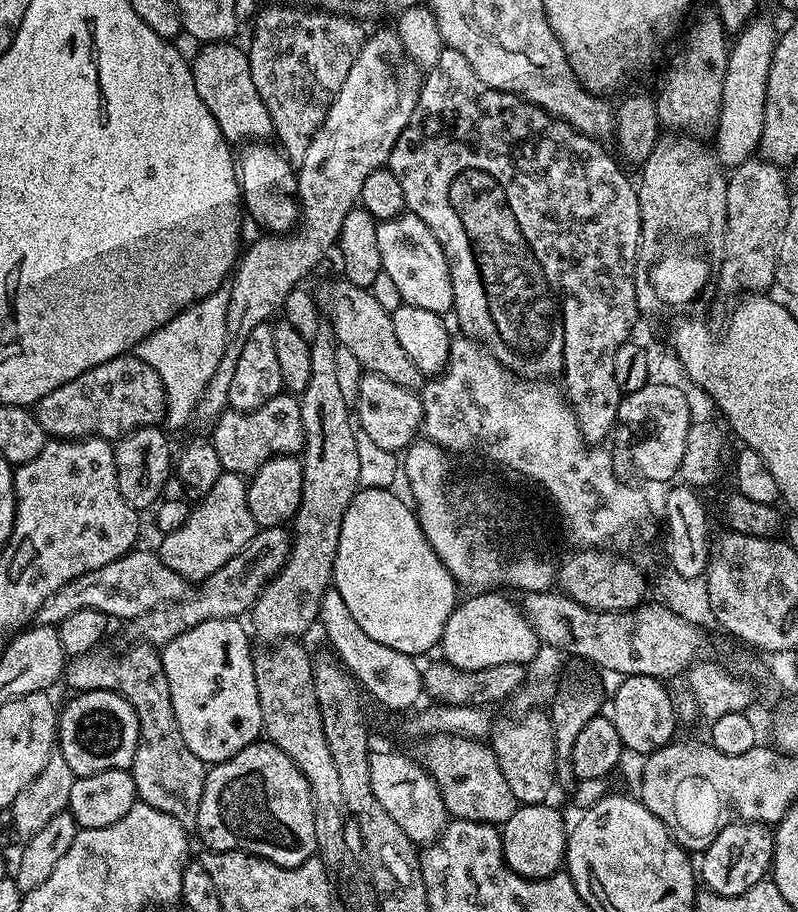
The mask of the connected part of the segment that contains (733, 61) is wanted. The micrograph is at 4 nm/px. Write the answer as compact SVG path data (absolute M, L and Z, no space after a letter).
M753 18L735 33L728 50L726 78L722 82L722 106L714 133L714 151L725 170L751 159L759 149L766 118L766 86L774 58L778 28L768 20Z

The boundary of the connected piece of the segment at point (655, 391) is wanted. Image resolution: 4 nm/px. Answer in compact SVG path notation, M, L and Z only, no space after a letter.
M649 382L642 386L642 390L621 395L618 414L616 415L615 431L620 432L620 440L624 443L624 448L628 451L628 456L632 459L632 464L648 480L653 480L656 484L667 485L677 479L680 467L682 466L682 452L686 450L686 434L688 426L694 419L692 408L688 405L688 396L680 388L675 388L672 384L656 384Z

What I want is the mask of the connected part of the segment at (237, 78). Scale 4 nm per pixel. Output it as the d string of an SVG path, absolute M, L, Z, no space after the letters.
M236 42L204 44L196 57L191 57L190 67L198 98L206 102L206 110L214 114L214 122L222 134L233 146L243 146L249 142L264 142L273 135L270 114L266 102L258 98L258 89L254 87L254 78L250 78L248 53Z

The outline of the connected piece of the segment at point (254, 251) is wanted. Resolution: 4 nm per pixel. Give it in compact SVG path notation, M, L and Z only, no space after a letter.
M395 31L376 32L373 36L371 33L365 39L358 58L354 58L354 66L350 66L350 74L346 74L346 82L342 82L342 90L338 90L322 126L310 142L310 150L306 150L306 158L298 165L296 181L302 217L298 227L287 234L261 235L261 240L254 241L249 248L247 245L238 262L229 289L226 350L222 362L218 362L218 370L214 370L214 378L206 384L202 398L198 398L197 421L211 426L228 408L230 382L246 338L250 338L254 326L269 323L283 309L286 294L304 282L319 266L324 251L339 241L346 214L357 207L362 182L374 170L387 165L394 142L398 142L419 106L421 83L421 69L404 53Z

